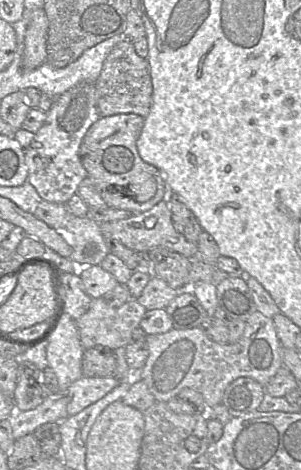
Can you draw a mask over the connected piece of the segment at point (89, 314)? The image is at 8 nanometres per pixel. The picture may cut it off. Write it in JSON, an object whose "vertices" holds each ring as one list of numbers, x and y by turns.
{"vertices":[[104,298,92,299,89,309,75,321,83,348,126,347,132,342,132,332,140,326,146,311,137,299,118,308,109,306]]}

